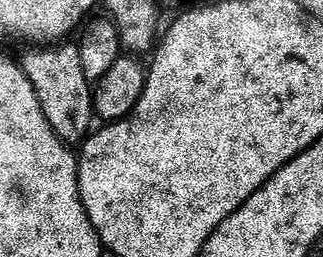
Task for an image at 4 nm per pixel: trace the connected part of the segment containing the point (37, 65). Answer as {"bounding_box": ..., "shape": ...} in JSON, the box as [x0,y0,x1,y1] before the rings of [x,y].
{"bounding_box":[24,43,96,147],"shape":[[[72,43],[65,44],[63,47],[50,47],[43,51],[38,51],[42,53],[30,53],[26,57],[26,63],[24,62],[24,70],[28,75],[30,80],[30,85],[35,88],[35,93],[40,99],[40,107],[44,111],[44,119],[48,119],[48,123],[52,127],[52,131],[57,137],[66,142],[67,146],[78,147],[81,146],[82,142],[86,140],[88,134],[91,132],[92,126],[90,124],[95,124],[96,118],[94,115],[94,94],[92,92],[92,82],[89,81],[84,75],[84,67],[80,63],[80,55],[78,54],[78,45]]]}

